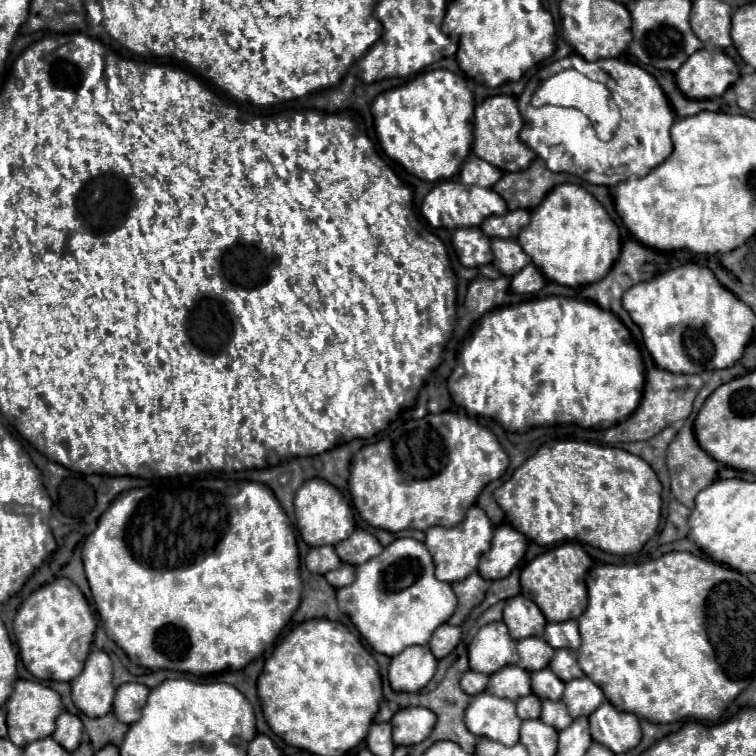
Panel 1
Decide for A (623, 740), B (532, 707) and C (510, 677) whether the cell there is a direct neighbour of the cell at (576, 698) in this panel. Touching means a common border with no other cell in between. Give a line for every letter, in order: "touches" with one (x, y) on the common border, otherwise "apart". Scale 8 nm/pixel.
A: touches (597, 707)
B: apart
C: apart

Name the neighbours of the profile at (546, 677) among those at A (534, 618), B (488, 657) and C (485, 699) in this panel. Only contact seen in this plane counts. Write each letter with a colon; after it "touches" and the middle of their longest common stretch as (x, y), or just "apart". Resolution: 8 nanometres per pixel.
A: apart
B: apart
C: apart

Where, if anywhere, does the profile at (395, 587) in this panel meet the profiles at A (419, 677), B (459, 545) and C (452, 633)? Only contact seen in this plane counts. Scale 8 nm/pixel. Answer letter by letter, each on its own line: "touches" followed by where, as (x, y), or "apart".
A: touches (407, 647)
B: touches (434, 565)
C: touches (434, 630)

